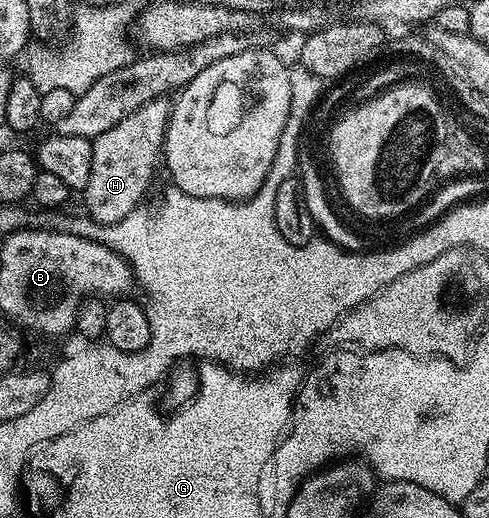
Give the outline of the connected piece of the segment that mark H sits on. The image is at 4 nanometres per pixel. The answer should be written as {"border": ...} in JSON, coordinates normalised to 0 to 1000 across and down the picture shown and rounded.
{"border":[[[346,185],[321,187],[294,199],[294,207],[278,207],[270,222],[245,230],[245,237],[221,245],[221,253],[190,266],[188,338],[180,338],[172,367],[174,409],[186,427],[200,434],[245,431],[245,423],[292,394],[290,378],[305,369],[315,324],[327,319],[335,295],[350,208]]]}

